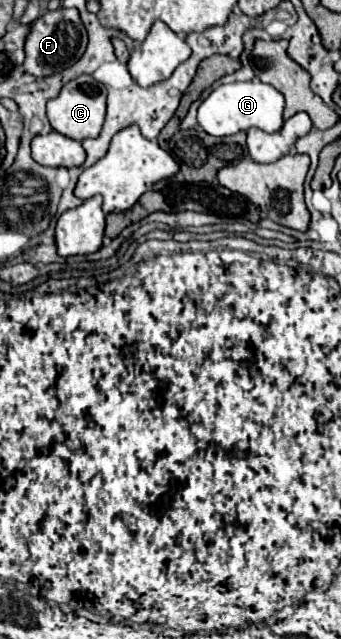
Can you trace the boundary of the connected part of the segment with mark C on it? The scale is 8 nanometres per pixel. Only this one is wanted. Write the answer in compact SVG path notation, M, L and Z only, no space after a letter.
M80 75L68 81L56 99L48 101L48 121L54 131L74 141L96 139L102 131L106 115L106 87L100 85L92 75Z

